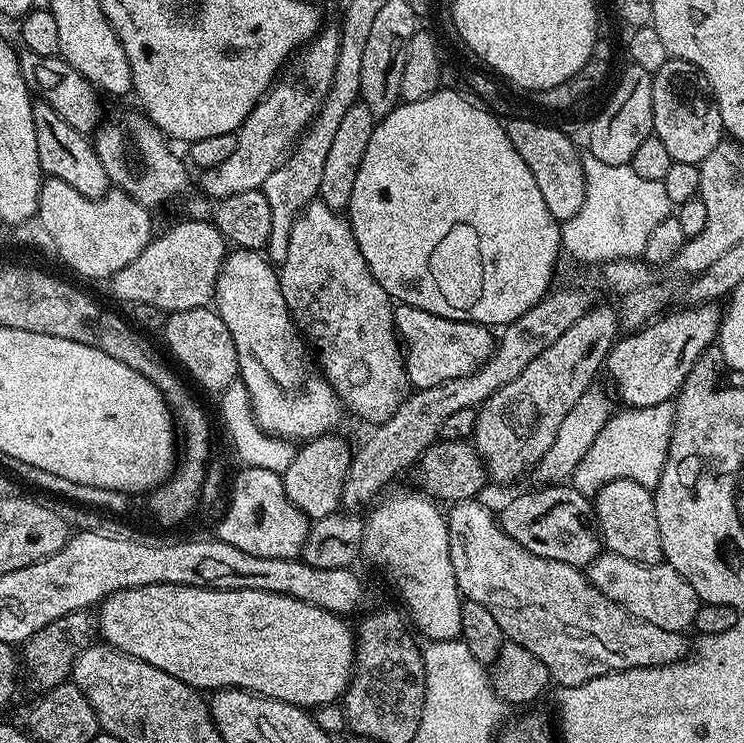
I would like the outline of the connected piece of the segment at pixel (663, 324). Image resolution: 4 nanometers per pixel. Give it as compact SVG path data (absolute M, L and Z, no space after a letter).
M713 302L711 304L698 304L695 306L684 306L681 312L669 311L667 314L661 315L659 318L652 320L651 323L646 324L639 331L629 331L627 334L621 335L620 340L617 339L612 345L612 349L608 352L608 358L606 361L606 376L616 383L615 395L618 397L620 395L621 405L627 406L629 408L645 408L646 406L658 406L659 404L669 403L675 397L676 393L680 391L682 385L686 382L686 378L690 374L690 370L698 362L698 358L705 352L706 349L713 347L714 341L717 339L720 330L720 321L722 319L722 308L719 303Z

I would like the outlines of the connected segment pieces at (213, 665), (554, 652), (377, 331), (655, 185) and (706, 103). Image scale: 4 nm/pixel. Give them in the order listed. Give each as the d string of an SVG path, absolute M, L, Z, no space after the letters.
M155 584L112 592L103 597L99 608L98 632L104 635L103 643L197 690L243 688L245 692L315 710L323 704L337 703L348 691L348 681L352 679L356 646L353 629L344 621L347 619L286 594Z
M479 499L461 500L447 509L450 562L454 566L456 585L467 599L478 602L494 614L498 626L511 643L526 646L557 685L573 688L611 672L625 672L631 668L653 668L674 664L690 652L690 640L682 632L671 632L653 626L642 618L633 616L624 604L615 604L602 590L595 588L581 569L566 562L530 554L510 534L501 528L499 519Z
M321 202L307 204L294 222L294 230L290 230L286 262L278 266L278 275L282 298L292 322L314 349L318 367L329 386L347 407L349 404L362 419L372 420L373 425L390 419L410 391L404 354L400 338L396 335L396 324L392 321L393 301L370 274L366 258L362 258L362 250L358 250L352 225L330 206Z
M591 154L583 157L586 194L578 214L563 221L560 242L565 253L584 264L603 265L610 260L643 257L654 226L670 214L673 207L666 198L663 180L646 182L631 166L610 166Z
M670 58L658 71L652 73L652 93L653 133L662 138L673 162L700 165L706 154L710 154L710 150L714 150L714 146L718 146L726 136L722 114L707 78L690 62Z

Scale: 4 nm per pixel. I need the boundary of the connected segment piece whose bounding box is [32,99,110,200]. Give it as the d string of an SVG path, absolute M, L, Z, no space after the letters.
M37 99L33 103L32 113L34 114L34 134L38 138L38 162L41 173L66 182L66 186L74 186L74 190L78 190L86 198L99 200L105 192L109 191L110 181L98 158L93 141L85 133L74 130L74 126L70 126L70 122L62 119L54 110L54 106L50 106L44 100Z

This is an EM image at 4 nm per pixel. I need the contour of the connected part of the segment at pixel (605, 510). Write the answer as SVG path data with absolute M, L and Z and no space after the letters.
M615 480L602 486L594 495L594 523L600 533L603 547L607 551L618 554L628 564L647 566L664 560L662 538L658 534L656 497L646 486L633 480Z

